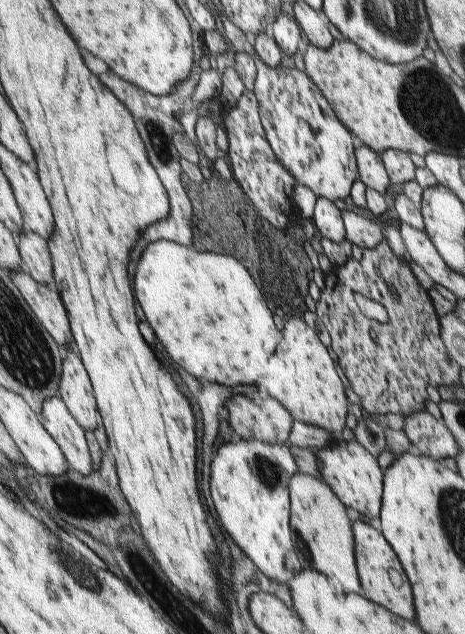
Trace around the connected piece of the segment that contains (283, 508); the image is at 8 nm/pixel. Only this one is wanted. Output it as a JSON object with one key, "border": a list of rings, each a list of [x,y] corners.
{"border":[[[253,439],[240,440],[237,444],[223,443],[223,448],[217,450],[211,462],[211,474],[209,474],[209,492],[221,526],[255,568],[270,581],[285,585],[281,587],[287,587],[286,582],[294,576],[285,569],[285,554],[293,546],[289,528],[288,482],[296,472],[297,467],[289,452],[288,444],[268,445]]]}

